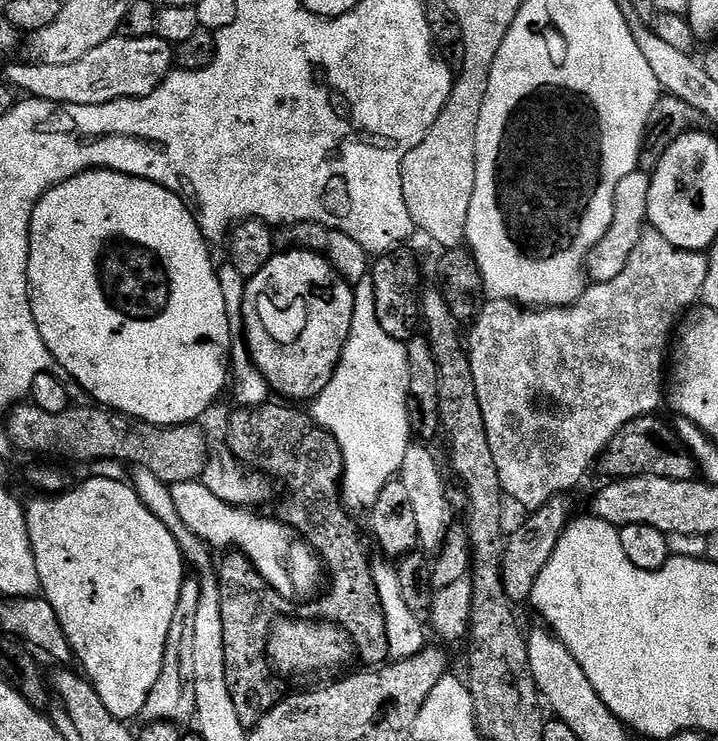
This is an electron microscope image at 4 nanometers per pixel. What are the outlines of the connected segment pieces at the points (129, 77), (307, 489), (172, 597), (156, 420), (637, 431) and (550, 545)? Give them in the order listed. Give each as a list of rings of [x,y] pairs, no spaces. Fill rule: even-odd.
[[[123,34],[112,36],[98,50],[90,50],[86,58],[78,58],[78,62],[66,66],[50,66],[35,62],[12,64],[5,70],[3,79],[13,89],[19,90],[25,97],[34,100],[49,100],[59,104],[77,104],[78,106],[98,106],[115,100],[134,100],[138,96],[149,96],[160,83],[168,77],[174,68],[174,48],[159,36],[147,36],[139,40]]]
[[[269,402],[258,408],[235,409],[236,413],[228,420],[228,448],[239,460],[251,466],[255,471],[267,474],[273,481],[284,480],[288,493],[280,504],[279,519],[290,525],[301,540],[308,543],[326,569],[326,576],[332,579],[332,585],[320,604],[319,615],[325,621],[338,624],[352,640],[352,647],[365,660],[365,665],[380,666],[389,659],[388,639],[386,638],[386,618],[374,586],[372,573],[373,561],[368,560],[368,548],[360,537],[360,528],[351,520],[349,509],[342,503],[342,484],[344,459],[338,442],[327,430],[321,428],[307,411],[299,412],[299,407],[289,406],[284,402]]]
[[[96,476],[60,495],[40,494],[36,498],[27,501],[24,517],[38,566],[40,592],[54,606],[58,622],[62,622],[62,630],[70,638],[72,655],[78,664],[80,660],[83,675],[98,690],[106,710],[114,718],[132,722],[140,716],[154,682],[158,682],[158,674],[162,674],[166,634],[170,634],[178,594],[186,579],[185,558],[178,542],[174,542],[174,534],[142,506],[142,498],[138,498],[131,483]]]
[[[93,168],[69,180],[56,184],[36,204],[30,222],[30,254],[28,255],[28,297],[32,299],[34,322],[38,322],[38,334],[56,359],[59,371],[73,376],[97,405],[119,412],[133,420],[145,420],[148,424],[167,426],[191,424],[208,412],[208,407],[220,396],[230,380],[230,353],[234,331],[228,321],[228,300],[220,285],[220,276],[212,265],[208,253],[209,241],[205,240],[192,209],[178,194],[166,190],[149,180],[112,172],[108,168]]]
[[[653,414],[634,418],[604,447],[600,455],[598,468],[608,475],[608,478],[627,478],[630,476],[657,476],[671,480],[695,480],[696,459],[685,450],[680,439],[672,431],[671,423],[659,420],[659,415]]]
[[[571,495],[550,498],[541,508],[533,508],[516,529],[507,533],[504,541],[504,561],[502,562],[502,582],[506,586],[506,594],[513,602],[531,601],[534,582],[538,582],[538,574],[546,570],[546,562],[550,562],[550,554],[558,546],[562,534],[573,519]]]

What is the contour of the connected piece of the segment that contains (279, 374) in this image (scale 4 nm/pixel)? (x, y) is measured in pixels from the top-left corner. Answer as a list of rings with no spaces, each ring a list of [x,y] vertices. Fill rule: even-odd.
[[[306,250],[277,251],[270,262],[258,270],[258,274],[247,277],[245,284],[248,285],[244,288],[242,332],[248,338],[248,353],[264,375],[269,389],[288,402],[315,400],[322,390],[326,390],[348,341],[356,301],[353,285],[342,279],[338,270],[334,270],[327,255]]]

